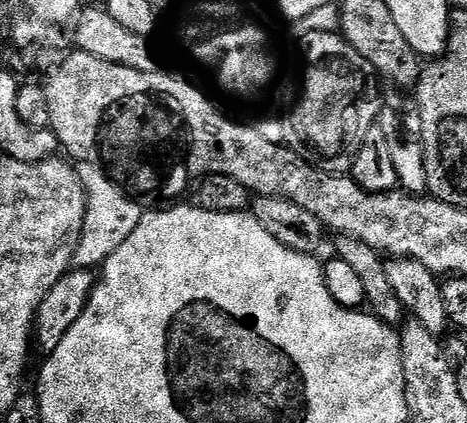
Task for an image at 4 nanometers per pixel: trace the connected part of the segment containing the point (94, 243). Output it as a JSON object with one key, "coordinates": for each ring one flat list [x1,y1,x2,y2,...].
{"coordinates":[[78,162,75,170,85,190,86,212,82,240,77,246,73,263,79,269,92,270,101,267,108,256,124,244,124,240,139,226,144,210,139,201,115,185,98,165]]}

